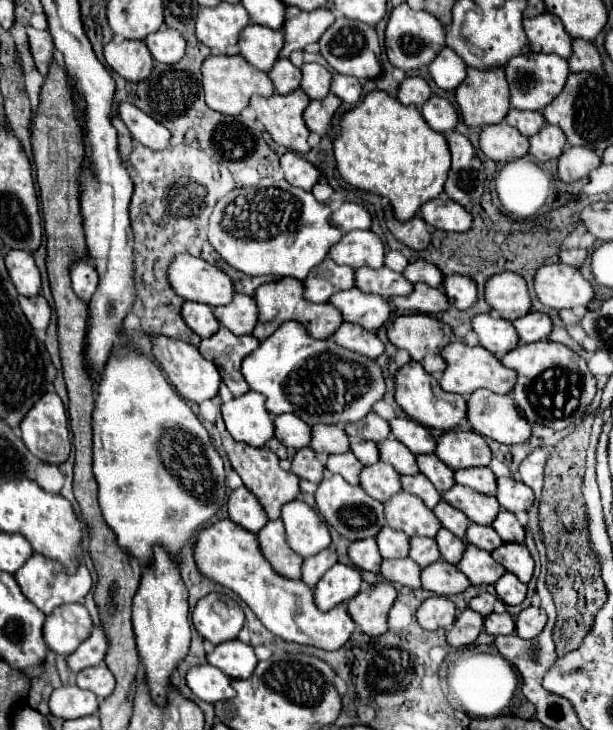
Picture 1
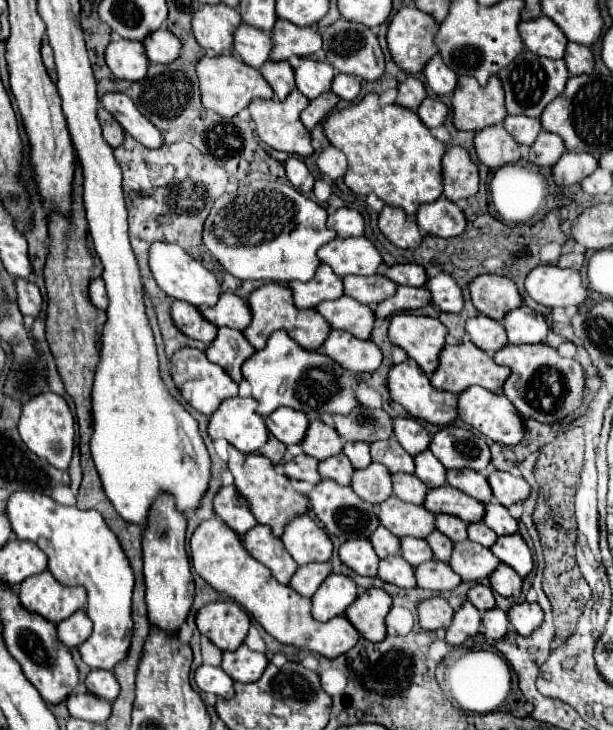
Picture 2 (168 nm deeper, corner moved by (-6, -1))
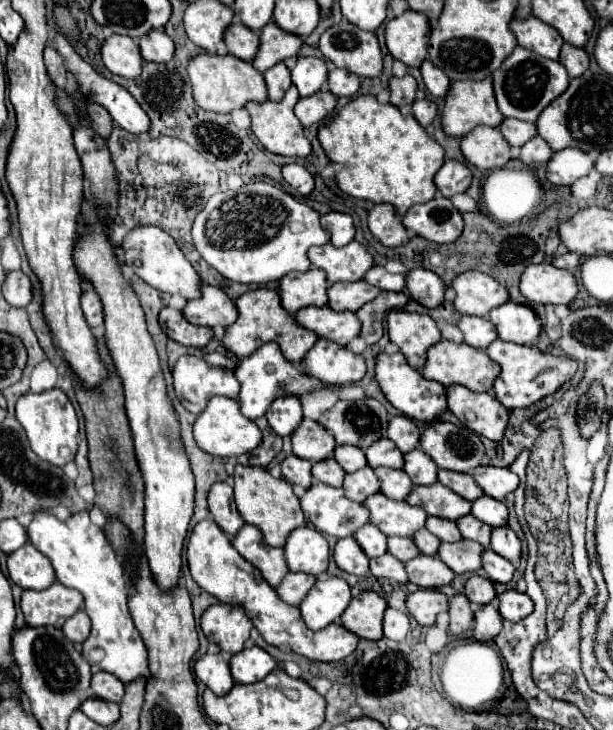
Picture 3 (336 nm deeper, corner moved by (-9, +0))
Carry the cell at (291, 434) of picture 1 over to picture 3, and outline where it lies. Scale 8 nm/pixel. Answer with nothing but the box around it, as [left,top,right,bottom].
[265,395,303,437]

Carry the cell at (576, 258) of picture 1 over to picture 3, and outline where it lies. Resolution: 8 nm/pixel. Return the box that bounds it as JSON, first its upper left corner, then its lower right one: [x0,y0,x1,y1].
[553,253,579,271]

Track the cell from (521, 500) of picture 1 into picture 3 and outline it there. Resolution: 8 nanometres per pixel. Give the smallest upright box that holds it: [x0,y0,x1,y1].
[473,465,519,501]

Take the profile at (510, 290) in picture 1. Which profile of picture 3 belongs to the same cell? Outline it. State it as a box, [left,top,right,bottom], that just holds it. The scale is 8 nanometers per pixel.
[449,271,509,317]

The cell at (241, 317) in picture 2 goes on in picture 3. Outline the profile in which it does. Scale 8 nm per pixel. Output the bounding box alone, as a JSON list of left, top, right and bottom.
[181,283,237,342]

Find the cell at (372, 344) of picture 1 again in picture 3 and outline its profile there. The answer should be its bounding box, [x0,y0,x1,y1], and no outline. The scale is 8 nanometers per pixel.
[305,339,365,385]

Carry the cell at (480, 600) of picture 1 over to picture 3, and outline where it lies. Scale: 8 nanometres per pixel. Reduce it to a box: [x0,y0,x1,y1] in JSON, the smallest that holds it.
[465,575,495,605]

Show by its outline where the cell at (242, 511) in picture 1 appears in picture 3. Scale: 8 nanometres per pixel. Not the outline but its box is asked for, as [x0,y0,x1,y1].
[207,483,245,537]

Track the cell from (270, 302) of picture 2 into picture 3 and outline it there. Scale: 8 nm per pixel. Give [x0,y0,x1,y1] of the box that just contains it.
[221,289,317,363]

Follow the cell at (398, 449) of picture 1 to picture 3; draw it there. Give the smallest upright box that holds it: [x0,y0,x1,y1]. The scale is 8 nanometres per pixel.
[365,439,403,469]

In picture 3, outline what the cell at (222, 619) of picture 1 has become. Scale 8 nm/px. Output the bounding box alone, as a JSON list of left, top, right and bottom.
[201,605,253,653]

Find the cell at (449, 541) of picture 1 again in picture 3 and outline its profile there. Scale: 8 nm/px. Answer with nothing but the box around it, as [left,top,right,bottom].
[413,529,439,555]

